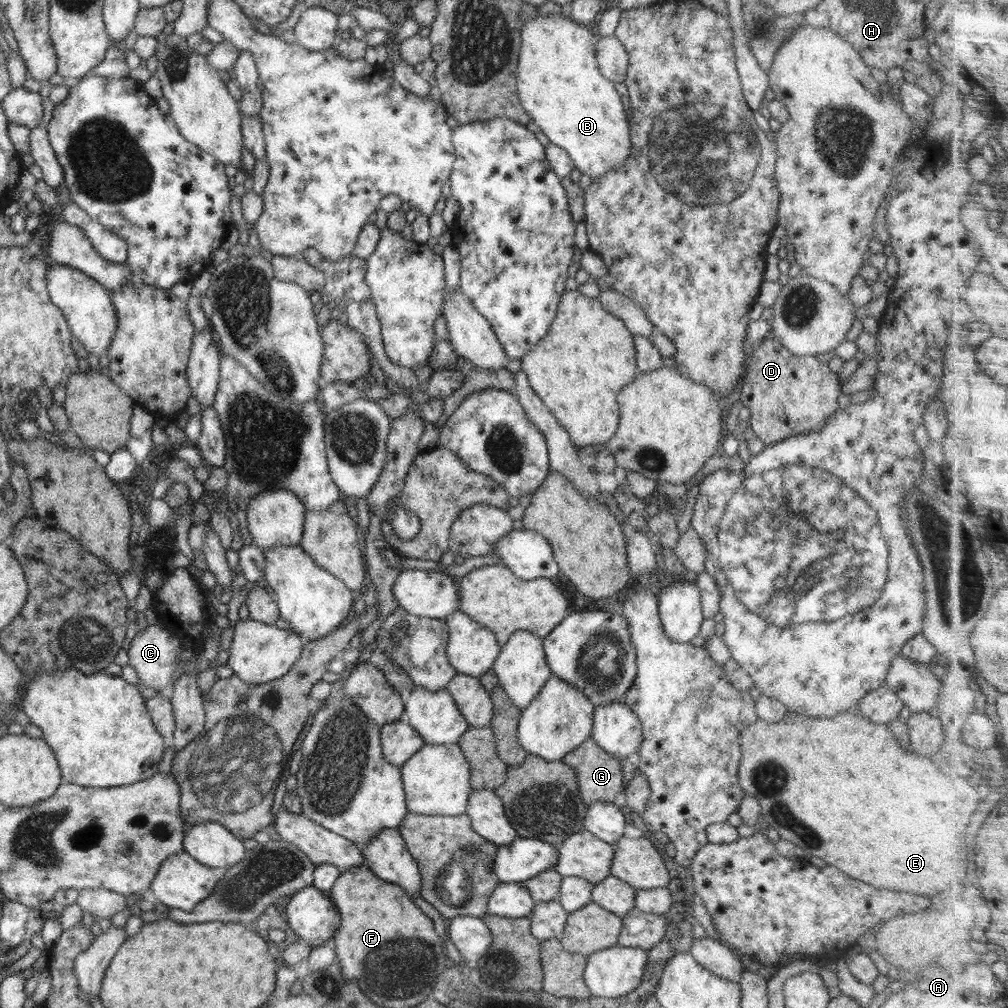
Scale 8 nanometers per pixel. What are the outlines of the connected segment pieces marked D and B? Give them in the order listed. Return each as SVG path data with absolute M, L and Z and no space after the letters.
M768 336L745 361L740 401L750 409L751 417L748 423L754 430L754 434L758 440L763 442L764 446L767 446L790 438L795 434L808 434L813 430L820 430L839 409L838 396L841 393L841 386L842 383L839 382L836 373L830 371L828 363L820 361L817 355L799 357L782 346L779 340Z
M538 13L522 25L521 47L515 72L520 102L532 122L540 128L551 144L563 149L570 156L576 169L591 179L622 168L632 150L629 113L624 111L614 83L599 71L596 58L599 37L598 34L592 33L591 27L578 24L565 14Z

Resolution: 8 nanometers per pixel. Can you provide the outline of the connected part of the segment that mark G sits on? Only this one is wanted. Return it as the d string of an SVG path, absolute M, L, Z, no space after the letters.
M587 738L561 760L576 773L579 795L588 806L594 801L612 801L624 788L622 760Z

